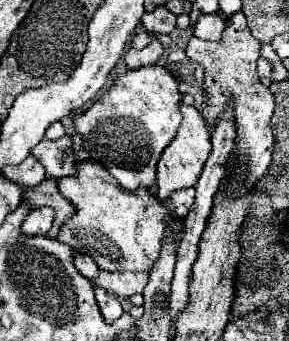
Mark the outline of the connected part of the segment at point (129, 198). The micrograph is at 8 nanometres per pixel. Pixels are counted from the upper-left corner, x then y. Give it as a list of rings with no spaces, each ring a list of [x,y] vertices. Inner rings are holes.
[[[93,160],[75,162],[75,170],[77,176],[57,180],[59,192],[75,206],[73,216],[59,228],[57,240],[91,256],[101,270],[151,270],[159,258],[165,226],[173,226],[175,232],[179,228],[173,212],[143,188],[137,192],[123,190],[119,182]]]

